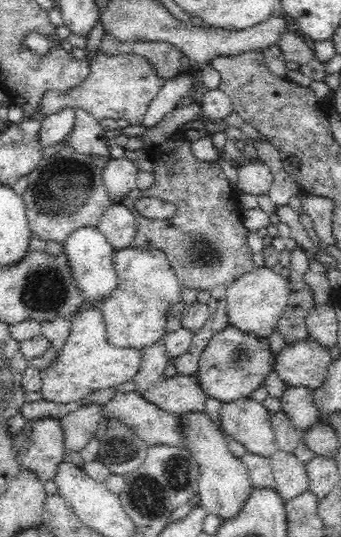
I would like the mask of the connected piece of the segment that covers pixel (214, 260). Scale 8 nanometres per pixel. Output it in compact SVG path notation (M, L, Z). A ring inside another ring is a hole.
M179 132L171 135L163 144L155 147L149 147L151 159L155 167L155 183L149 189L133 188L123 199L122 204L126 205L135 215L139 224L136 239L131 242L130 247L161 250L167 254L167 259L174 269L178 281L183 288L197 288L198 291L205 290L211 294L208 301L209 319L202 328L194 332L192 343L187 351L172 359L172 365L175 366L177 375L193 375L199 370L200 355L205 351L205 347L210 339L225 329L229 325L229 316L227 313L227 289L228 285L235 281L237 277L244 274L254 265L252 252L247 246L247 235L249 231L243 225L240 219L241 207L238 204L238 193L228 184L228 179L224 176L220 166L209 161L198 161L191 152L191 142ZM142 197L154 197L162 199L167 203L176 205L175 215L167 219L149 219L143 217L137 211L135 202Z

